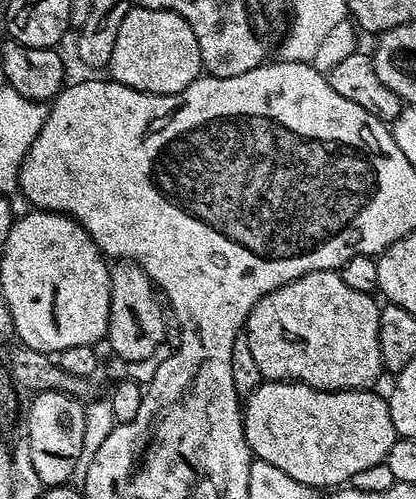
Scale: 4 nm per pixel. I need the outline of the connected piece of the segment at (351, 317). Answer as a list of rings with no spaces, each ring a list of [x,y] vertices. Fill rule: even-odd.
[[[331,270],[328,272],[309,272],[304,274],[300,278],[296,278],[292,282],[288,282],[284,286],[280,286],[276,290],[272,290],[264,298],[260,298],[255,302],[254,308],[250,312],[250,316],[246,320],[246,326],[244,329],[244,334],[248,338],[248,350],[252,350],[252,358],[256,358],[256,366],[260,366],[263,377],[267,381],[272,380],[289,380],[291,382],[297,382],[299,384],[306,384],[310,388],[316,388],[320,392],[342,392],[345,388],[365,388],[367,390],[373,389],[375,387],[374,383],[378,380],[378,375],[383,375],[384,369],[382,367],[382,359],[380,358],[380,314],[378,309],[380,307],[379,301],[374,301],[375,297],[368,292],[361,292],[360,290],[351,290],[347,284],[344,282],[344,278],[337,271]]]

